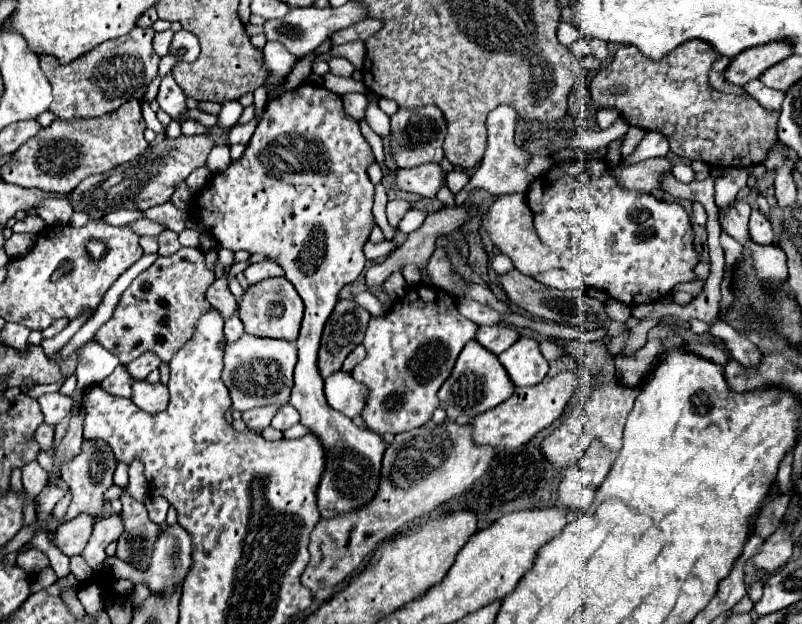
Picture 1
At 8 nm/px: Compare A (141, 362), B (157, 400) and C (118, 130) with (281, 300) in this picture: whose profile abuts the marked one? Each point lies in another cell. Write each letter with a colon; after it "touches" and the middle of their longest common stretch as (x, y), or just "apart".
A: apart
B: apart
C: apart

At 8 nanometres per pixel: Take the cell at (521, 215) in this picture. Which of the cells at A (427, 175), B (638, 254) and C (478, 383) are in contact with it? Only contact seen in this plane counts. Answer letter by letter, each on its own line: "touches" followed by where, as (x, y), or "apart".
A: apart
B: touches (539, 236)
C: apart

